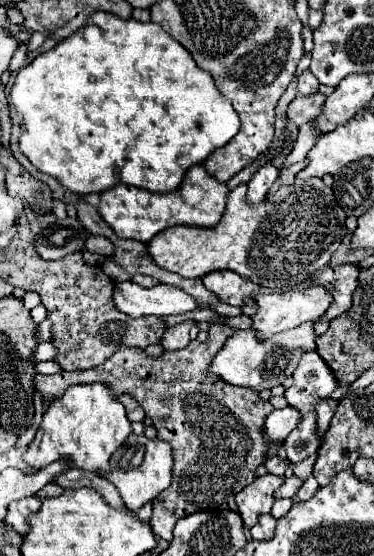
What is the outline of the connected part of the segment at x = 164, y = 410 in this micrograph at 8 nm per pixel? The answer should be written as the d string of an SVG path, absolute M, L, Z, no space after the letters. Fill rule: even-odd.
M210 326L208 330L208 340L206 344L192 340L184 350L176 350L176 352L164 352L158 358L150 358L144 350L140 348L118 348L112 358L108 358L104 364L100 364L100 368L90 368L88 372L58 372L52 376L34 376L34 390L42 394L42 398L46 402L58 400L68 386L74 384L106 384L110 388L112 394L120 396L120 394L130 394L132 398L136 398L140 402L140 406L144 408L144 414L152 420L156 434L160 440L168 442L172 448L172 456L174 456L174 466L172 466L172 484L170 488L166 488L164 492L160 492L160 496L156 496L156 500L152 500L154 512L152 512L152 520L150 526L156 532L156 536L164 538L164 540L172 540L172 528L176 524L176 520L180 520L182 516L188 516L192 512L200 512L200 510L232 510L236 512L236 494L252 484L256 480L256 468L260 464L264 464L266 460L266 444L264 444L264 436L262 436L262 426L266 416L274 410L270 402L262 402L258 398L258 392L250 392L250 388L232 388L232 384L224 384L222 380L216 380L214 376L208 376L204 372L204 368L208 366L208 360L212 360L212 356L224 346L224 340L228 340L228 332L234 332L234 328L230 326Z

